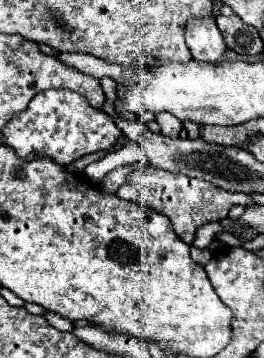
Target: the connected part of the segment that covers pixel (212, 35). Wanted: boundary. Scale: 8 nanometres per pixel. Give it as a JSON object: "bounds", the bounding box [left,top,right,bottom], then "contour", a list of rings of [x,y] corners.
{"bounds":[185,16,229,64],"contour":[[[209,16],[209,18],[189,20],[185,30],[185,40],[193,54],[193,60],[209,62],[209,64],[225,62],[229,50],[223,40],[223,34],[215,24],[215,18]]]}

